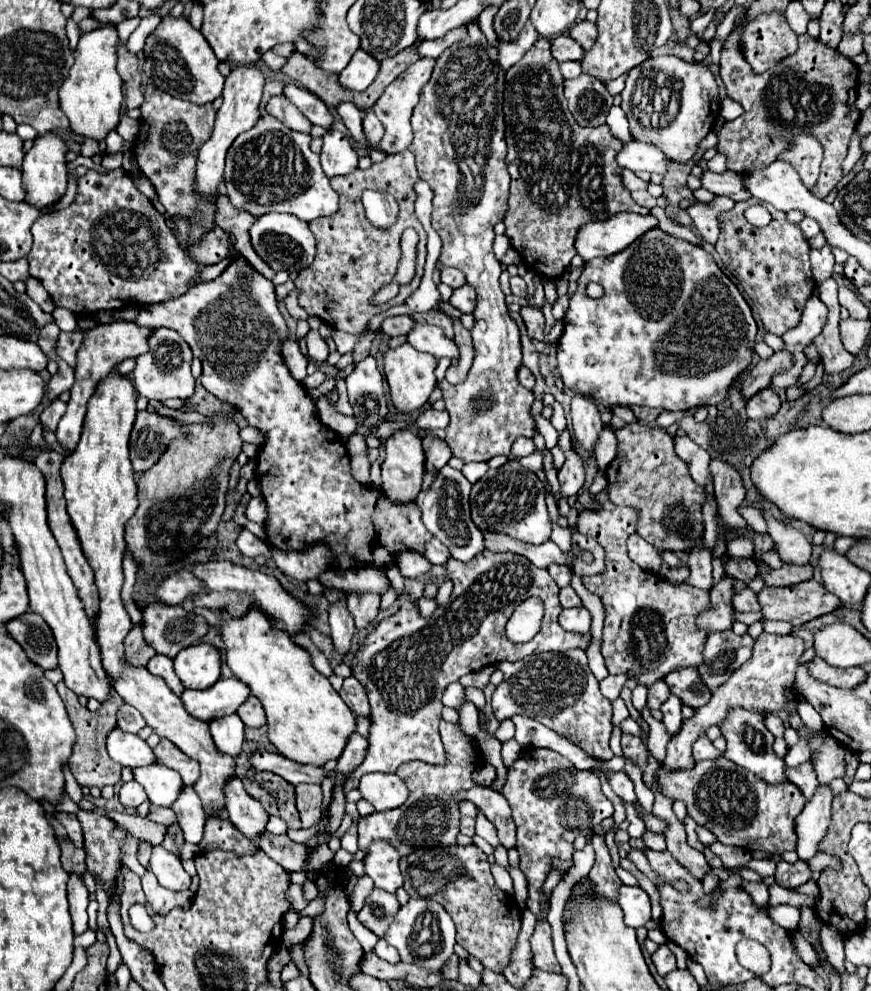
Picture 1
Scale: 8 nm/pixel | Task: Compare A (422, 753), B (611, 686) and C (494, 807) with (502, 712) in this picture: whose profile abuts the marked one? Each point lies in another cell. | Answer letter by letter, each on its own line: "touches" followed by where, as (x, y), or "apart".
A: touches (540, 653)
B: touches (602, 693)
C: apart

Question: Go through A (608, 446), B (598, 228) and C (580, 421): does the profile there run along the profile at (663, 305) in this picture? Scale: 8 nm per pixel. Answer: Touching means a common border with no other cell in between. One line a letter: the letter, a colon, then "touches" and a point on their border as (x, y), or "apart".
A: apart
B: touches (622, 249)
C: touches (587, 397)

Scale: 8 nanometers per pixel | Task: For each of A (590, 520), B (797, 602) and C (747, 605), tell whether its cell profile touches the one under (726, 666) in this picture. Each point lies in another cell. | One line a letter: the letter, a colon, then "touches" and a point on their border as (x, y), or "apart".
A: touches (702, 651)
B: apart
C: apart

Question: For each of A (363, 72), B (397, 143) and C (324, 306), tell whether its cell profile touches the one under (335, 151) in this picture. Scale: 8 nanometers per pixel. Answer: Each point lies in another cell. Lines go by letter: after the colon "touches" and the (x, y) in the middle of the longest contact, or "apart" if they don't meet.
A: apart
B: apart
C: touches (344, 174)

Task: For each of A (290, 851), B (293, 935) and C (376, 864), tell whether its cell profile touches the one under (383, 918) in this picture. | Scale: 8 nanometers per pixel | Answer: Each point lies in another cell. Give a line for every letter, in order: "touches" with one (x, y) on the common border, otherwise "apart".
A: apart
B: apart
C: touches (384, 890)

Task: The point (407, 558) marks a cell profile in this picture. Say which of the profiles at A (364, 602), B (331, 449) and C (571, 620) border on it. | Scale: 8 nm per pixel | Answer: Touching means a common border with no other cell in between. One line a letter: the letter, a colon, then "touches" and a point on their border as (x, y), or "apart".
A: apart
B: touches (408, 550)
C: apart

